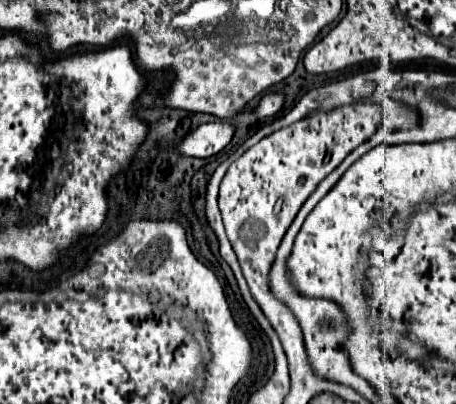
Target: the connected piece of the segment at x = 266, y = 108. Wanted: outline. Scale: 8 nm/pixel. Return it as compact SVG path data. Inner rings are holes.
M267 94L253 112L257 116L273 116L281 110L281 106L283 106L283 94Z

